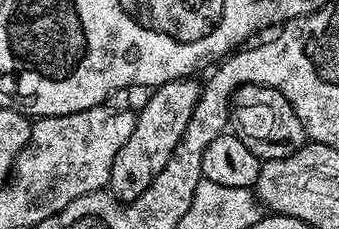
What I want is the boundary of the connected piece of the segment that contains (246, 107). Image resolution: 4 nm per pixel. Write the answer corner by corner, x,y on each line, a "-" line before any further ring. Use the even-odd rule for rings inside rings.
250,83
239,87
232,97
229,117
232,130
243,141
243,145
247,145
247,149
251,149
251,153
255,153
257,158
262,161
291,157
291,153
295,153
299,148
304,147
307,142
305,126
299,121
295,109
291,109
291,101
287,101
287,97
283,97
283,93
279,93
273,87
251,85

